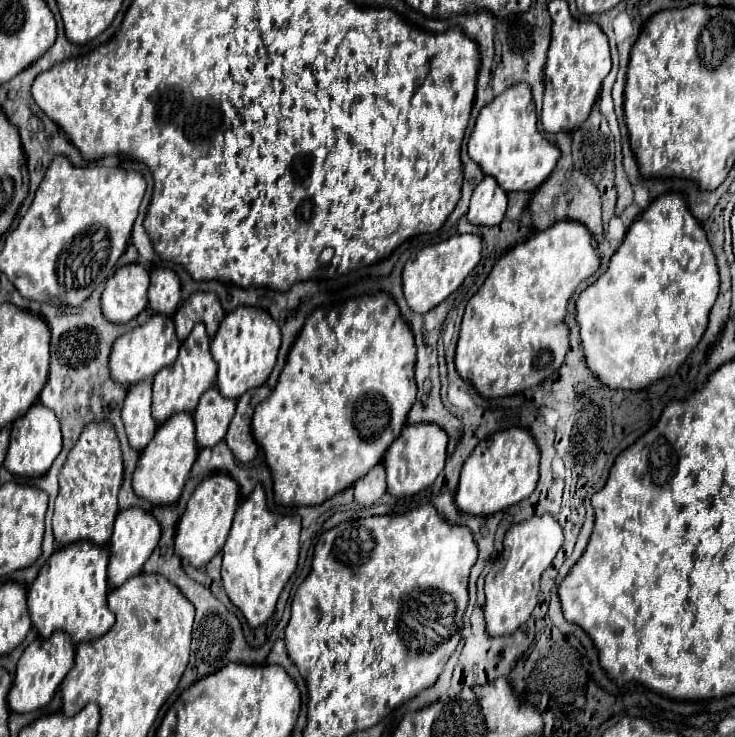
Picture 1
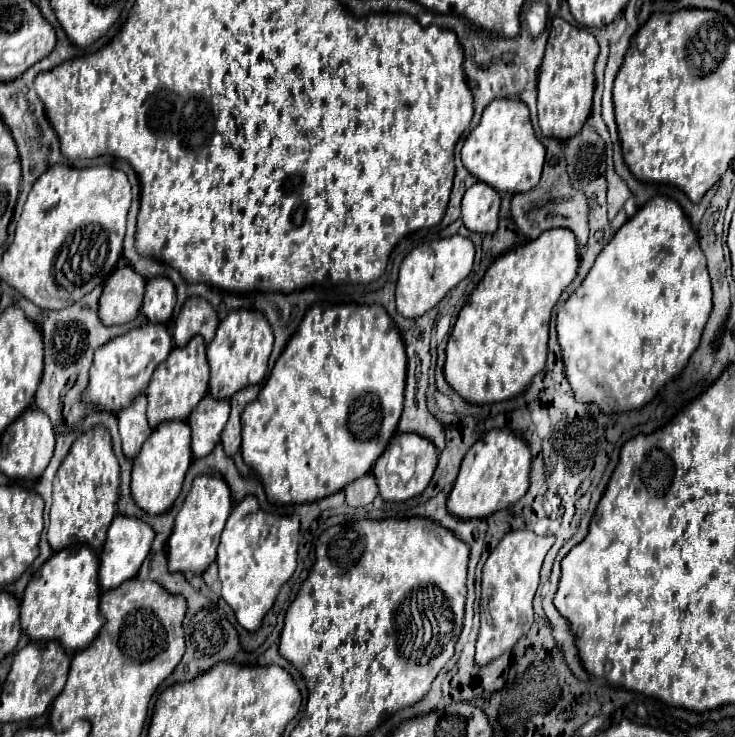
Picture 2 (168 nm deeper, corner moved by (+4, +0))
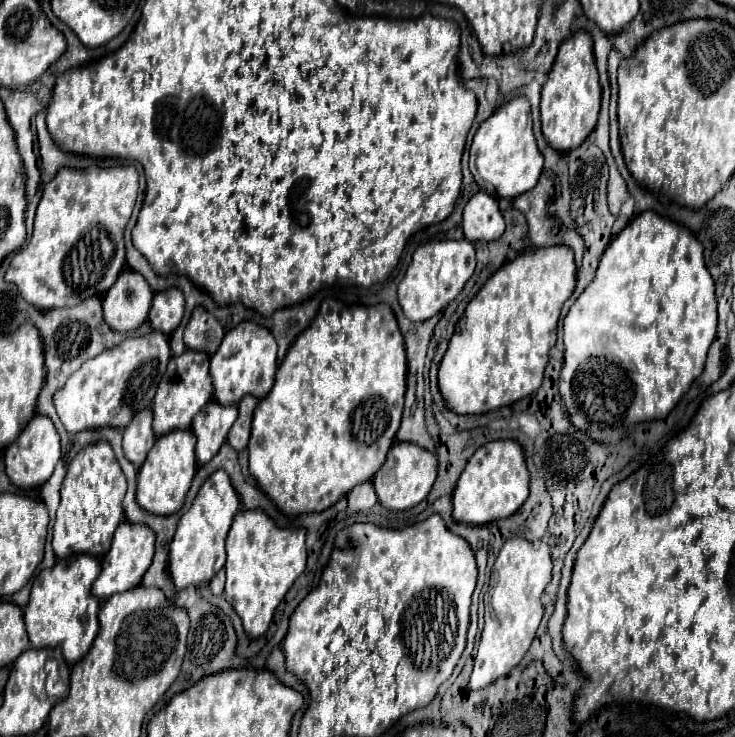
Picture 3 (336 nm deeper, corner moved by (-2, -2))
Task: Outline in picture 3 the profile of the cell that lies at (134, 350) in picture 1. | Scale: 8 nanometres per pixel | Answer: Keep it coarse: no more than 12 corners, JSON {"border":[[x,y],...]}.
{"border":[[162,332],[90,358],[54,394],[70,434],[124,430],[172,352]]}

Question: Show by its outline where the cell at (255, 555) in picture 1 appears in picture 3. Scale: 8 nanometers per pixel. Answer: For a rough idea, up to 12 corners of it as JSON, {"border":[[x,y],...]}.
{"border":[[234,516],[226,600],[250,638],[306,568],[306,530]]}

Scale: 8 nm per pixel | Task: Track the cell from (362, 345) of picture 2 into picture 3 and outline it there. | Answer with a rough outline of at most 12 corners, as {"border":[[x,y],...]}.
{"border":[[326,300],[254,410],[284,516],[372,480],[400,428],[386,304]]}

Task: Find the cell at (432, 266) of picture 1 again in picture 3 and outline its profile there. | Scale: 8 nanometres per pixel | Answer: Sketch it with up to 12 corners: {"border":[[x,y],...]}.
{"border":[[468,240],[420,246],[398,302],[424,322],[452,302],[476,266]]}

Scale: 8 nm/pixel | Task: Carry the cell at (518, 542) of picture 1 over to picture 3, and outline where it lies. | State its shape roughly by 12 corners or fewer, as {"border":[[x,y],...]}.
{"border":[[512,538],[494,562],[468,682],[520,664],[544,616],[550,546]]}

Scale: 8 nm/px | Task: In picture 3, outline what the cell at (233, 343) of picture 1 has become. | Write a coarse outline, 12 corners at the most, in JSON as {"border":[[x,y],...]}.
{"border":[[240,322],[210,358],[214,398],[264,398],[278,368],[266,326]]}

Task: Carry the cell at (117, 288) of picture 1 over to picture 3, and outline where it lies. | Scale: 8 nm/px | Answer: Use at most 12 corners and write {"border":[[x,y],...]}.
{"border":[[124,268],[102,300],[106,324],[136,330],[154,292]]}

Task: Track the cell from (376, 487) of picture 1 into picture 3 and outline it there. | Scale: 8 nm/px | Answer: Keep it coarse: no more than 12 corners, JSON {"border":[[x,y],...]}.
{"border":[[372,482],[348,494],[348,510],[368,510],[378,502]]}

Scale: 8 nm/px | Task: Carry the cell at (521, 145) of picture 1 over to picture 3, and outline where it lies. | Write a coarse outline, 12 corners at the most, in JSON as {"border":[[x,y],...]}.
{"border":[[530,102],[478,126],[470,172],[500,200],[528,192],[544,158]]}

